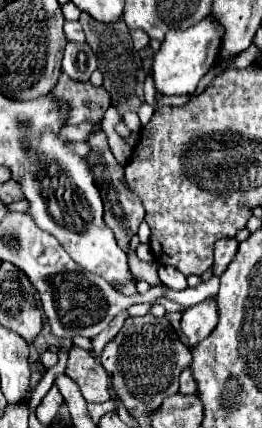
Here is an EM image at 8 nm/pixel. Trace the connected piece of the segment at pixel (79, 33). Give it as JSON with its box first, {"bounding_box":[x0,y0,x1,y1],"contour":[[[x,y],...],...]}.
{"bounding_box":[63,21,85,43],"contour":[[[67,21],[65,27],[63,27],[63,33],[65,33],[67,41],[77,41],[77,43],[85,41],[85,35],[83,35],[83,29],[81,29],[79,21]]]}

